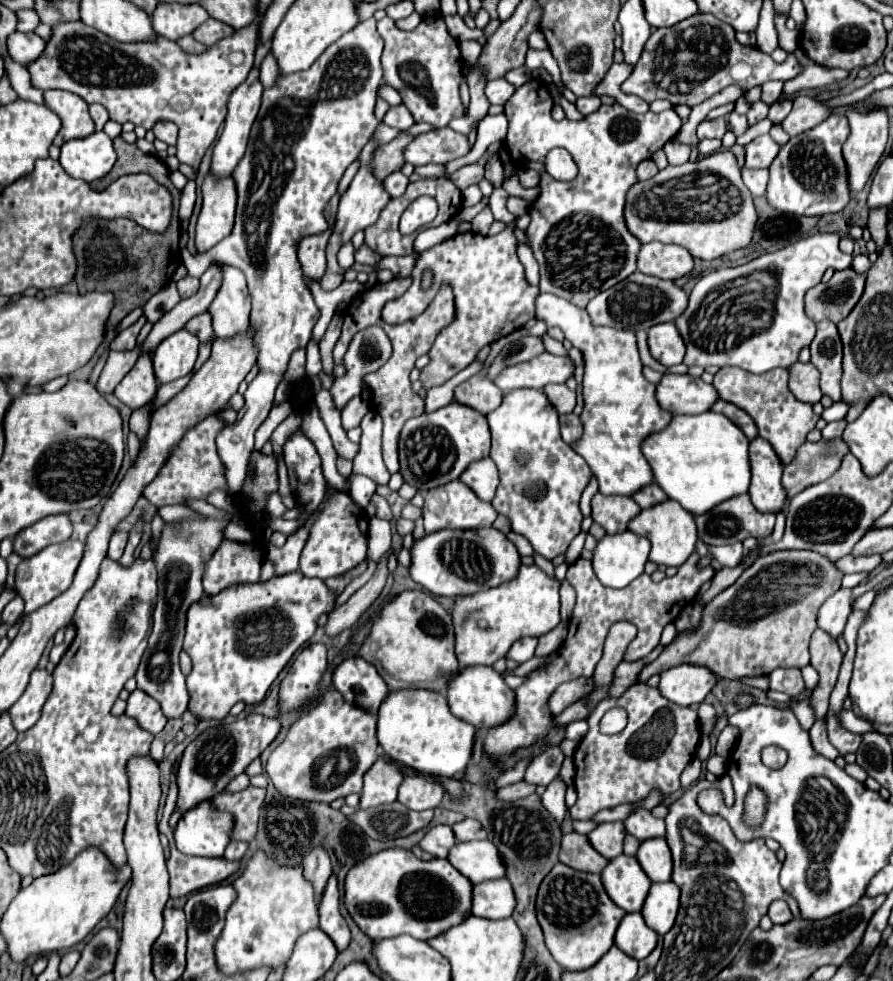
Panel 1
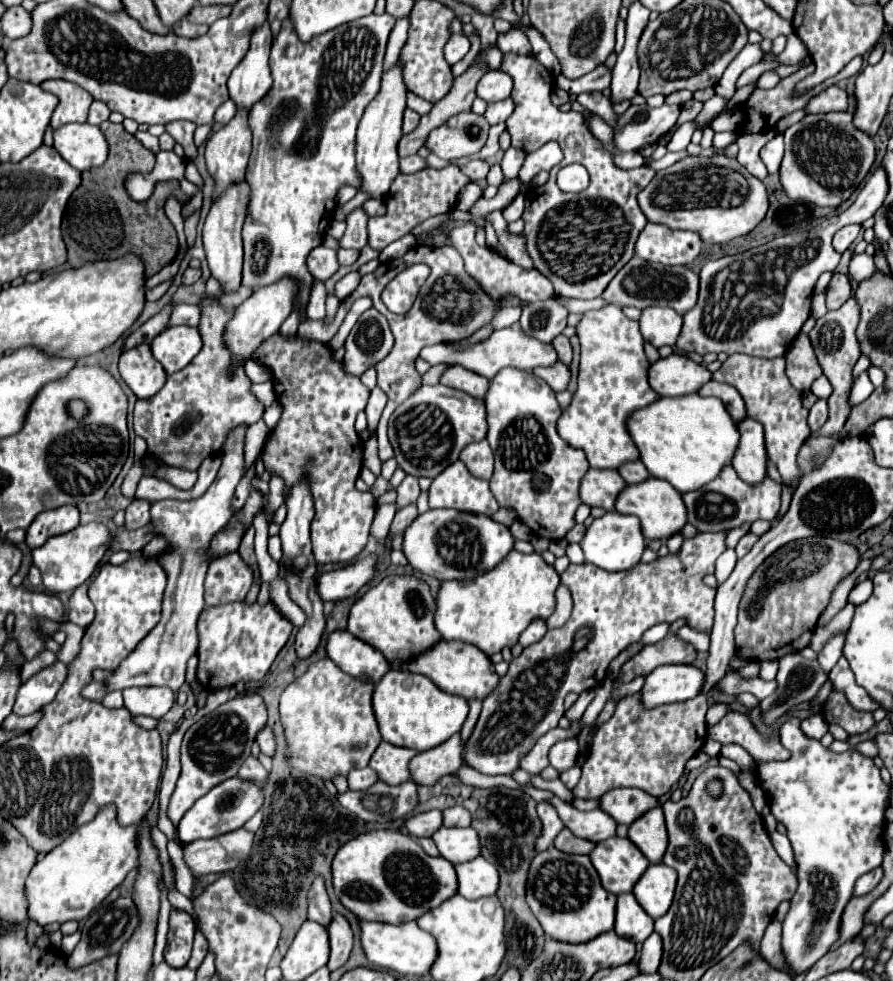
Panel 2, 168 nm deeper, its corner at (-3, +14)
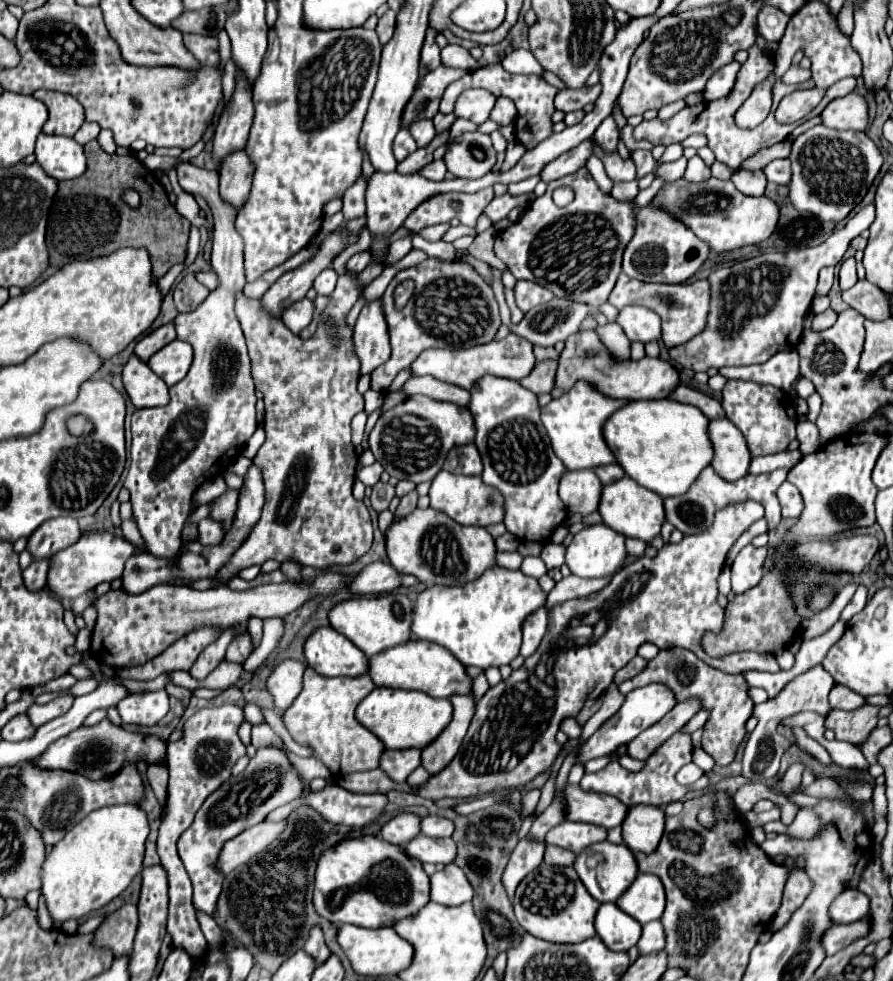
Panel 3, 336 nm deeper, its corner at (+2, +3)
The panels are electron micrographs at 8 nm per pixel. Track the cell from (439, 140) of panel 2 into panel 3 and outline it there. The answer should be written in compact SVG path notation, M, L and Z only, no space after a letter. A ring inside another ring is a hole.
M480 131L464 133L450 147L444 161L448 165L448 171L456 177L478 179L490 173L496 165L496 151L488 135Z

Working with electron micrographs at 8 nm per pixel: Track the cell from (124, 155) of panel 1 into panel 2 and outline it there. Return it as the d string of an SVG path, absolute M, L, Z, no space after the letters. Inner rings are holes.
M103 122L101 128L105 130L105 136L109 138L109 158L105 166L85 170L81 174L81 186L71 196L65 216L63 216L63 240L67 244L69 252L69 264L73 268L81 268L89 262L105 262L105 260L117 260L127 254L135 254L141 258L145 266L145 280L157 274L163 266L175 260L179 252L177 234L167 218L163 204L165 198L171 192L177 192L179 182L157 182L151 198L143 202L131 200L125 180L131 172L151 172L155 164L155 154L147 150L133 134L129 134L123 124Z

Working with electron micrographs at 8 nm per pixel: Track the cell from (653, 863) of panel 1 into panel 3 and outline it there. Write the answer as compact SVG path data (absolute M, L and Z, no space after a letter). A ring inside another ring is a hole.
M630 805L628 813L622 821L622 837L624 843L634 851L642 853L652 853L660 837L664 833L664 811L654 805Z

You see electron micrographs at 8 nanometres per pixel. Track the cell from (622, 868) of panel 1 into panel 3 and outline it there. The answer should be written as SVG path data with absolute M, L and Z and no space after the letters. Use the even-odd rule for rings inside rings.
M600 841L600 843L592 843L588 845L574 861L572 865L580 877L580 881L584 883L584 887L588 889L588 893L600 901L600 903L608 903L608 901L616 901L636 879L638 869L636 869L636 857L634 853L624 845L614 845L610 841Z

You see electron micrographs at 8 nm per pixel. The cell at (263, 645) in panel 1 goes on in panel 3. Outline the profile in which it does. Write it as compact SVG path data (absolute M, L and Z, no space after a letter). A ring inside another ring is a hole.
M370 563L350 583L354 595L382 595L402 587L402 575L390 563Z

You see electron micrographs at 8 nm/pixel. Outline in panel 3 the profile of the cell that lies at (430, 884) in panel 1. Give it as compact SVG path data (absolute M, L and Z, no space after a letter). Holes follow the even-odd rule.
M364 835L358 839L344 839L332 849L326 849L318 863L316 863L316 879L314 879L314 909L320 917L328 919L332 925L340 923L352 923L358 927L386 927L396 923L398 919L410 917L412 913L420 911L428 901L428 875L422 869L422 863L416 859L408 859L408 855L388 843L380 841L376 835Z

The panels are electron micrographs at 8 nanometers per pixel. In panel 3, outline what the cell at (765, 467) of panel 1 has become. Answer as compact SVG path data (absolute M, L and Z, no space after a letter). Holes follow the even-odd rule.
M716 419L708 423L708 437L714 449L712 467L726 481L738 481L748 473L750 453L744 445L744 435L728 421Z

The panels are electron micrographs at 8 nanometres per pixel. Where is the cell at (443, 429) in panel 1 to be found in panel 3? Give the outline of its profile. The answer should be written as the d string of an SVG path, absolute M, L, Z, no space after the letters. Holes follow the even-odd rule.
M412 395L380 415L370 431L368 443L370 451L386 473L418 485L422 481L432 481L440 473L446 453L456 445L472 443L474 433L476 429L472 425L472 415L466 407L434 401L424 395Z

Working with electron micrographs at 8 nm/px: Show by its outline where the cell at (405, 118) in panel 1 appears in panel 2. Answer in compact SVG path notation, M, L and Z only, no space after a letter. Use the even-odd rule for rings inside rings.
M405 110L405 114L403 114L403 132L407 134L407 132L411 132L415 126L417 126L417 122L419 122L419 114L415 112L415 110Z

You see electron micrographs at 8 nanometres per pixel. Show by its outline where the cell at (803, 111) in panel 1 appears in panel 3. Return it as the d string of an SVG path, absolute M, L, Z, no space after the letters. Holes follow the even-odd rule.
M848 93L828 103L822 113L822 125L840 131L864 131L868 125L868 103L858 93Z

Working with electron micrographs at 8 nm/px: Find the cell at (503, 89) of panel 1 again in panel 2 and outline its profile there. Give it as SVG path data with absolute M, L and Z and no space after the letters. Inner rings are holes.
M489 70L477 84L477 96L485 102L497 102L509 98L513 90L513 78L503 70Z

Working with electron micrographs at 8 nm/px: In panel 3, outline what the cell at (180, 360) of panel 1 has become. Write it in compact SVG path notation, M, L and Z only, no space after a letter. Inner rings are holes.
M180 339L170 341L166 347L156 351L148 361L148 367L158 377L162 377L166 385L178 383L188 373L190 365L192 365L192 347Z

